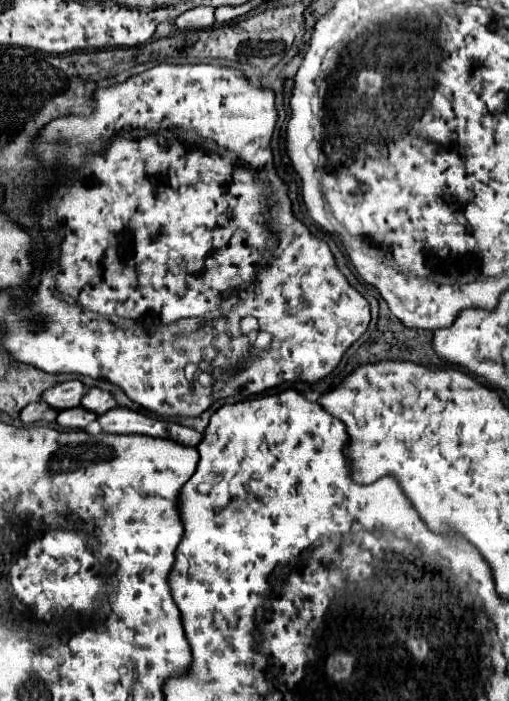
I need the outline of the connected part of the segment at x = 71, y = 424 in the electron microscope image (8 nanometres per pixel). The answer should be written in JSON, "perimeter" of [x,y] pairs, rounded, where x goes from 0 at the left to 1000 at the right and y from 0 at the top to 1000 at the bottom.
{"perimeter":[[[132,582],[132,585],[120,585],[120,591],[112,593],[112,602],[124,608],[124,611],[151,611],[151,613],[163,613],[171,611],[171,605],[179,605],[183,599],[191,599],[194,593],[183,591],[179,585],[167,585],[167,582]]]}

